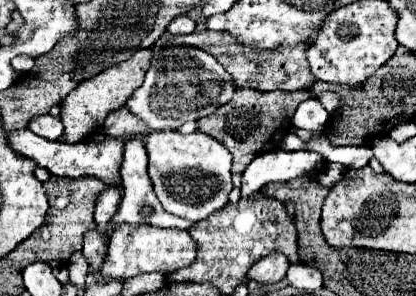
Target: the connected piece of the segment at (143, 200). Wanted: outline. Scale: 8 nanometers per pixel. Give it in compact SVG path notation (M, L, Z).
M131 136L125 142L125 160L121 166L121 178L123 178L123 198L121 198L117 214L113 216L113 226L121 224L121 222L151 224L151 226L161 226L161 228L183 228L183 230L193 226L193 222L187 222L187 220L163 210L161 202L157 200L157 196L153 192L151 178L147 178L147 152L143 150L143 140L137 136Z

